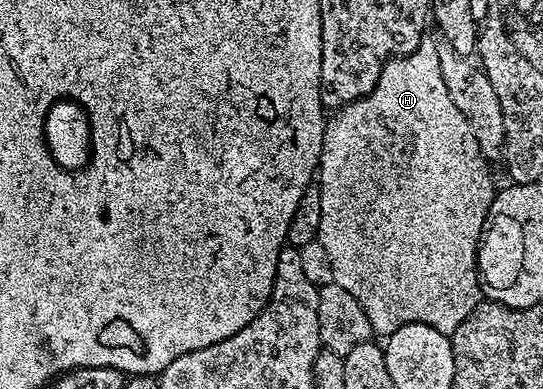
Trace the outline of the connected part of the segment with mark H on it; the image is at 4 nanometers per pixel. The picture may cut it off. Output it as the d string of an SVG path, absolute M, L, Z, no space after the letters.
M424 38L420 46L412 54L396 56L382 65L382 72L372 91L356 102L346 104L337 109L334 116L325 121L322 130L322 153L318 159L316 183L320 190L320 230L318 240L328 254L328 262L332 262L334 283L344 286L356 302L368 314L371 333L380 334L379 337L391 336L400 326L405 324L423 324L432 326L436 330L452 334L472 314L474 307L480 302L478 287L478 242L482 238L482 227L494 201L496 188L490 185L488 161L483 156L480 146L476 146L476 138L472 136L446 136L446 100L448 94L440 90L438 75L438 44Z

